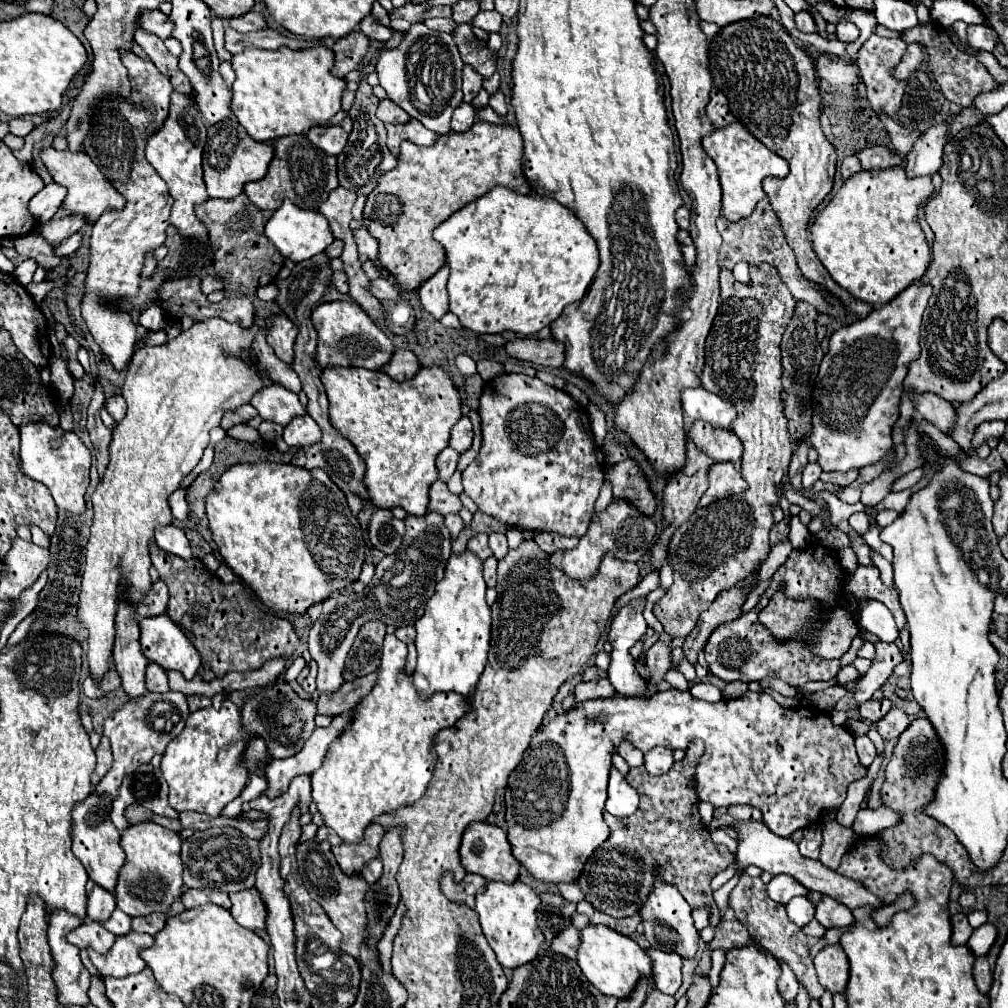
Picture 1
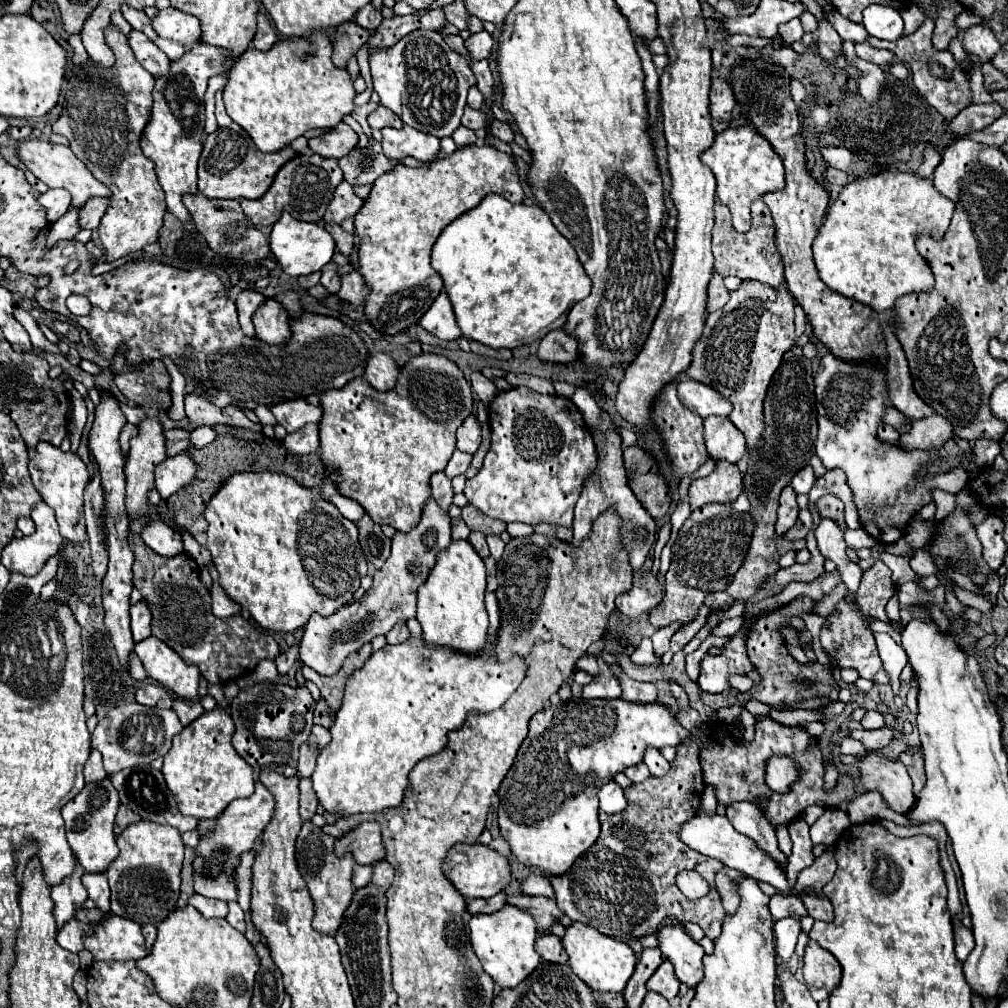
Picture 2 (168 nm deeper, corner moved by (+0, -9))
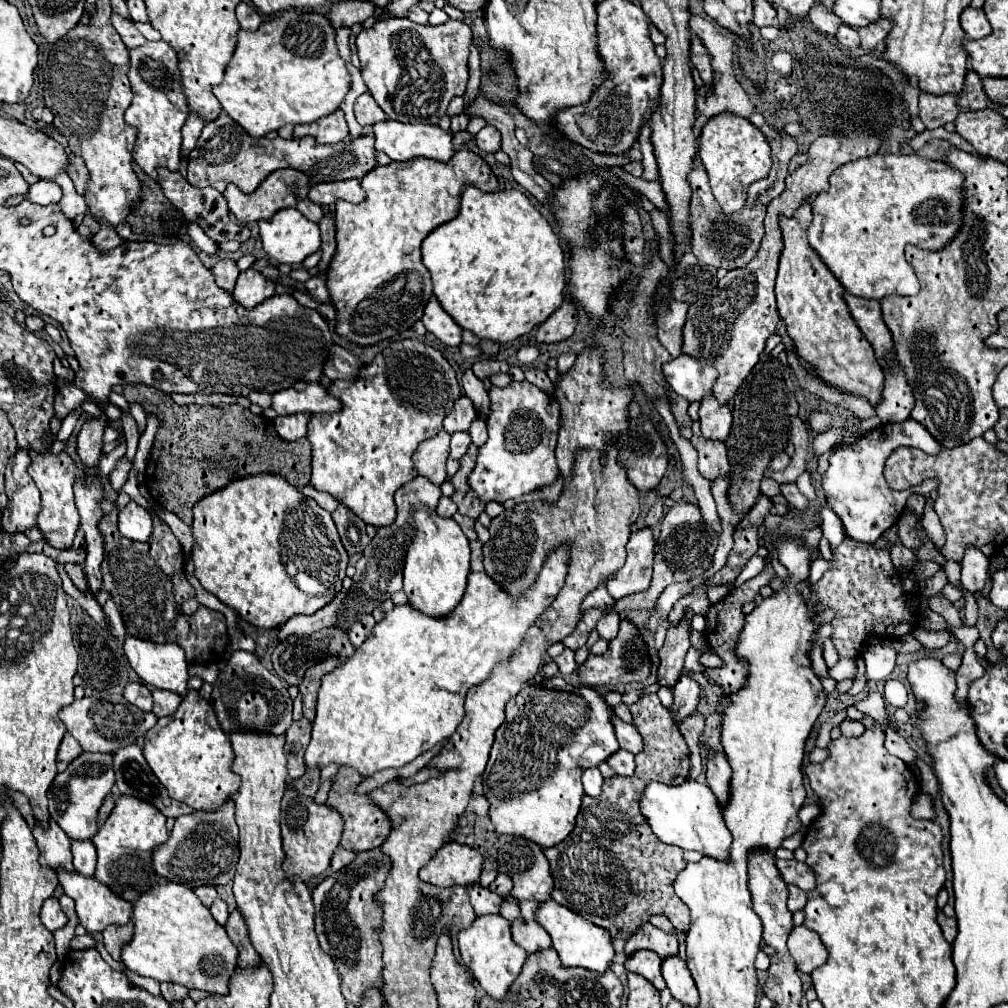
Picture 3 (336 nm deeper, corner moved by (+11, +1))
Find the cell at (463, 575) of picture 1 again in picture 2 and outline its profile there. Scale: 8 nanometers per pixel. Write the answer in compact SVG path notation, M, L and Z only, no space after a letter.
M453 539L445 551L437 553L437 563L417 593L417 619L423 627L423 639L429 647L443 645L465 653L477 653L483 649L489 627L487 611L483 605L485 565L467 539Z

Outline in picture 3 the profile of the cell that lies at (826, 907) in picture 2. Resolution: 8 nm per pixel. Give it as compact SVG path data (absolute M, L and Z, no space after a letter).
M776 859L776 867L782 873L784 881L788 881L790 885L796 885L796 887L800 887L806 893L816 889L816 875L814 875L814 871L810 871L812 869L810 865L800 863L796 859L792 859L792 861Z

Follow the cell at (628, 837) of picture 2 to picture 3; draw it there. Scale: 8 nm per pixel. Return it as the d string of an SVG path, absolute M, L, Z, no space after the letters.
M656 693L644 695L638 703L630 705L630 713L634 717L636 729L644 739L644 751L642 755L636 755L636 771L632 777L614 775L606 779L600 797L586 795L582 801L582 809L576 817L576 827L570 833L570 837L544 851L546 859L550 861L550 871L554 877L552 899L568 907L570 911L578 913L580 917L592 921L594 925L606 929L612 937L630 939L632 933L642 923L648 923L652 915L666 915L678 931L686 933L690 929L690 909L674 893L676 873L684 869L686 859L682 857L682 849L674 845L666 845L658 837L654 837L646 817L640 813L640 799L642 799L642 791L650 781L682 785L690 773L690 761L688 761L690 751L684 741L684 735L680 733L678 725L674 725L670 713L660 705Z

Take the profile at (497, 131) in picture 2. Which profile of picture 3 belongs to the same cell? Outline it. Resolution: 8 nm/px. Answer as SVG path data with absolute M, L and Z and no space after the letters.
M486 125L478 135L476 135L476 143L480 149L488 151L488 153L494 153L500 149L500 143L502 143L502 135L492 127L492 125Z

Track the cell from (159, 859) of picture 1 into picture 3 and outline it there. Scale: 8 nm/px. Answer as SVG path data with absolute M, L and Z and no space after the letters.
M120 797L104 827L92 839L98 851L96 879L120 899L136 903L146 891L150 891L160 881L158 873L154 871L152 855L158 845L168 841L168 837L170 833L166 829L166 817L158 809L146 805L144 801L138 801L136 797Z

